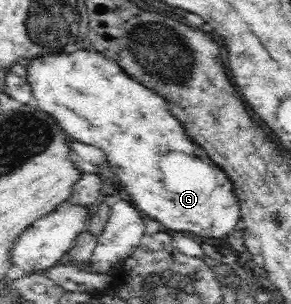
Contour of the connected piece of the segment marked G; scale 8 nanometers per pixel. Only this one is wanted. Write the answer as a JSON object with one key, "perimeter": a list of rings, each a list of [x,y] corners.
{"perimeter":[[[91,47],[70,53],[65,50],[62,53],[40,51],[40,55],[26,58],[22,64],[32,104],[50,113],[72,142],[78,141],[102,149],[108,155],[110,165],[116,167],[118,177],[126,185],[130,197],[138,203],[136,207],[140,211],[176,231],[192,231],[196,235],[208,237],[224,237],[234,231],[242,215],[232,181],[216,163],[212,163],[200,145],[190,143],[184,137],[180,123],[168,113],[166,105],[156,93],[144,89],[140,83],[130,79],[112,59],[104,57],[102,52]]]}

